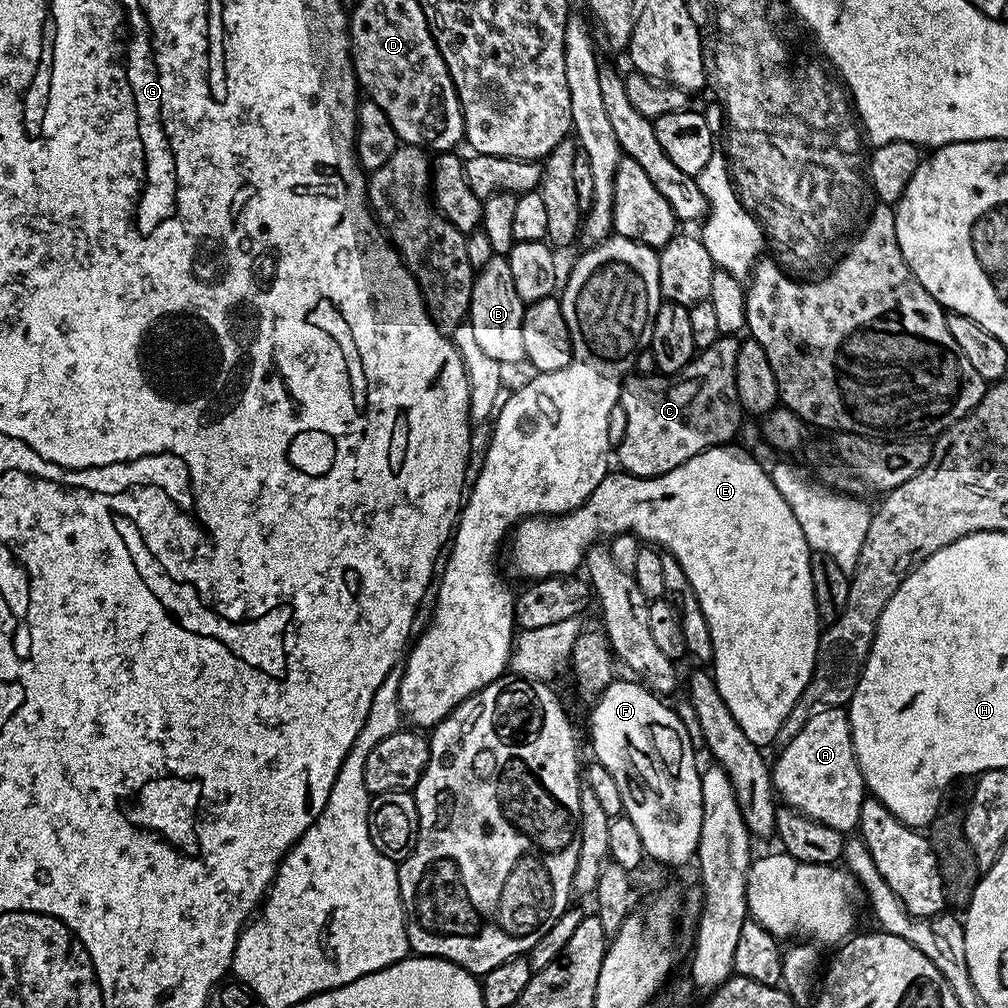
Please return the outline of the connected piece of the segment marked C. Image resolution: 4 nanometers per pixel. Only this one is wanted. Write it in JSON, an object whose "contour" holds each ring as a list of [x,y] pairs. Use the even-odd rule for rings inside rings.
{"contour":[[[722,336],[714,342],[714,346],[703,349],[681,372],[672,374],[632,374],[620,386],[620,402],[619,411],[626,414],[626,434],[622,438],[622,442],[618,445],[620,452],[619,467],[623,471],[628,472],[631,476],[661,476],[670,470],[674,470],[674,466],[682,466],[682,462],[686,462],[690,458],[694,458],[694,454],[705,452],[707,448],[718,448],[729,443],[728,440],[740,428],[740,416],[742,417],[742,409],[740,399],[738,398],[738,390],[736,389],[736,359],[738,358],[738,350],[740,349],[740,340],[736,336]]]}

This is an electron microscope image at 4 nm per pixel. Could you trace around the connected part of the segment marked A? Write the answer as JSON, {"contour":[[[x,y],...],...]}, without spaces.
{"contour":[[[824,708],[815,712],[810,722],[779,750],[780,757],[771,765],[772,786],[779,799],[801,816],[808,816],[839,832],[851,833],[851,828],[853,831],[860,823],[866,789],[854,754],[847,711]]]}

